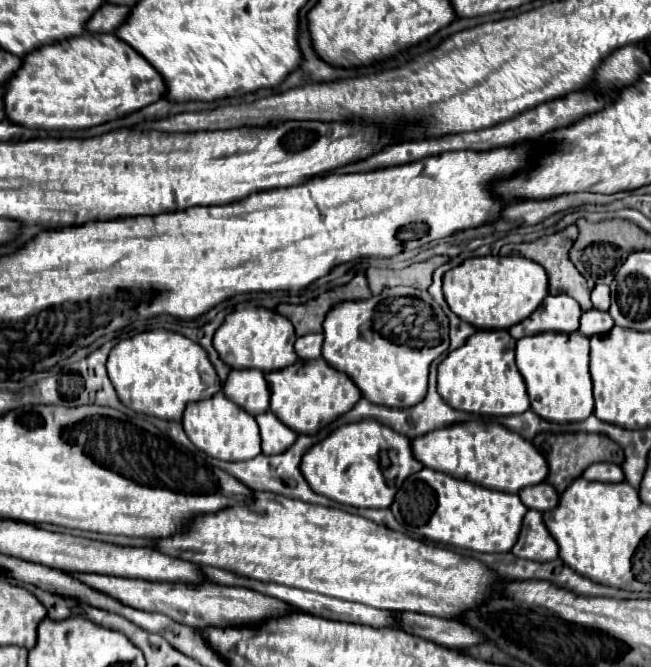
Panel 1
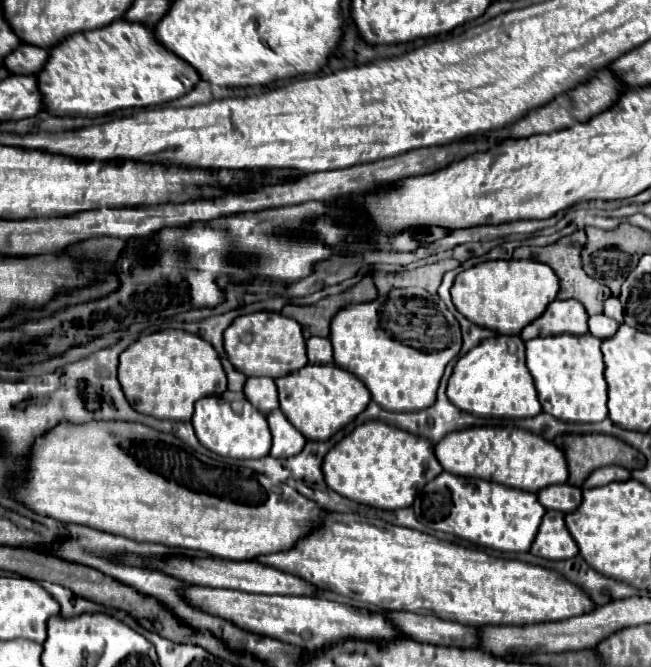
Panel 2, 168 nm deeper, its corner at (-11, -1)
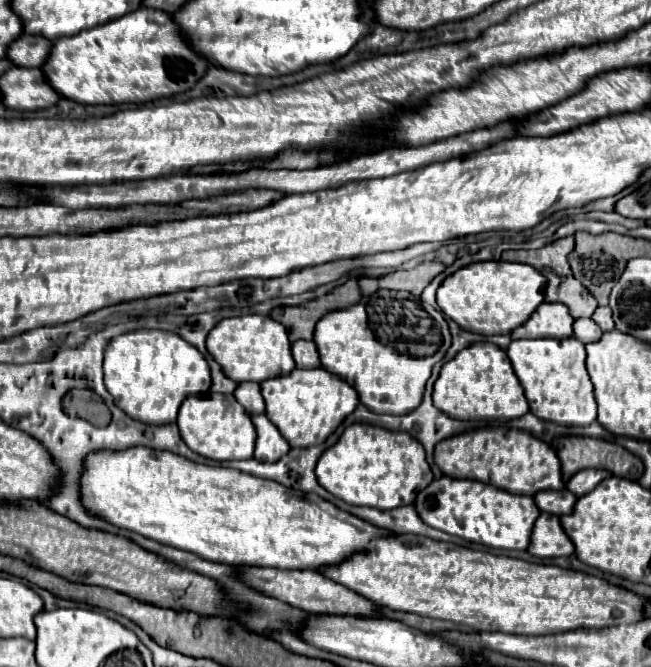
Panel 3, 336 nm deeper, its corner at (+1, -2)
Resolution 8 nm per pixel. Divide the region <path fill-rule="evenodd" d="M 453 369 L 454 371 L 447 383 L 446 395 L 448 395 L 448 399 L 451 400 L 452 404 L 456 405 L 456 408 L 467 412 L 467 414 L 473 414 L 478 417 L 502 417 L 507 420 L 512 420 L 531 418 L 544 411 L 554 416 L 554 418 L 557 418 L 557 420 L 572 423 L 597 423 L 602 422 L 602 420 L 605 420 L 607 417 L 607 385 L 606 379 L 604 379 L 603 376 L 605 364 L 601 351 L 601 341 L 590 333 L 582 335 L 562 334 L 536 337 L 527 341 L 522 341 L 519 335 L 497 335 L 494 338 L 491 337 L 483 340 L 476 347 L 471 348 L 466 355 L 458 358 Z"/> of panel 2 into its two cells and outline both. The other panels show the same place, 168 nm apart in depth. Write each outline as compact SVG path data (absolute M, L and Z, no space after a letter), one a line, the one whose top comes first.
M592 334L536 337L524 341L526 367L532 375L534 386L538 391L542 411L557 420L576 423L597 423L607 417L607 385L603 373L605 364L601 351L601 341Z
M497 335L483 340L458 358L446 395L456 408L478 417L507 420L534 417L542 411L534 380L526 367L524 341L519 335Z

